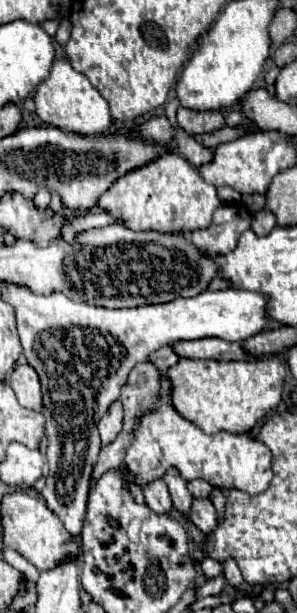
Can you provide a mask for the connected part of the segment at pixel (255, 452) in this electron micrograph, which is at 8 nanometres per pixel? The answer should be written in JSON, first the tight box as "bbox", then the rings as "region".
{"bbox":[121,375,271,495],"region":[[[163,375],[161,389],[157,397],[157,407],[147,411],[137,421],[137,429],[133,431],[133,443],[121,463],[121,475],[125,485],[131,485],[127,473],[133,475],[133,483],[141,489],[145,483],[153,483],[153,479],[163,479],[169,467],[177,469],[185,481],[205,479],[213,487],[221,487],[221,491],[239,489],[251,495],[263,493],[271,483],[271,455],[269,447],[255,439],[251,433],[233,435],[227,431],[219,431],[215,435],[203,433],[197,425],[187,421],[177,413],[171,403],[171,381]]]}

